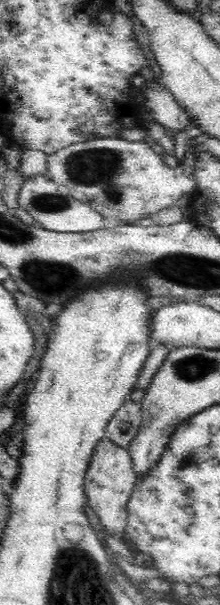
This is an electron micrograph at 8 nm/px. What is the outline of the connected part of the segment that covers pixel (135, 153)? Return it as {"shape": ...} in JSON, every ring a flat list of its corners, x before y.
{"shape":[[120,137,94,139,69,145,47,156,46,176,69,188,73,198,92,206,101,216,115,216,129,225,157,214,196,188,193,174,196,155,187,154,175,168,170,168,161,155,147,142,129,142]]}

